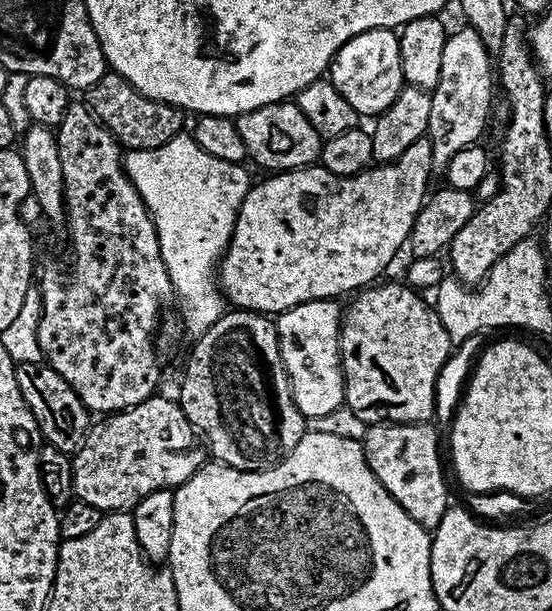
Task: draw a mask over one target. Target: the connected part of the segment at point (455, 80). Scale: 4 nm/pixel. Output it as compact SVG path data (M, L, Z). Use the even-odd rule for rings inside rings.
M463 27L459 33L451 32L444 47L440 83L430 93L432 119L428 119L428 136L432 143L432 163L435 170L445 170L446 164L458 151L464 151L464 147L477 145L483 140L482 132L490 117L490 100L494 97L494 89L496 93L492 54L486 49L478 32L469 27Z

